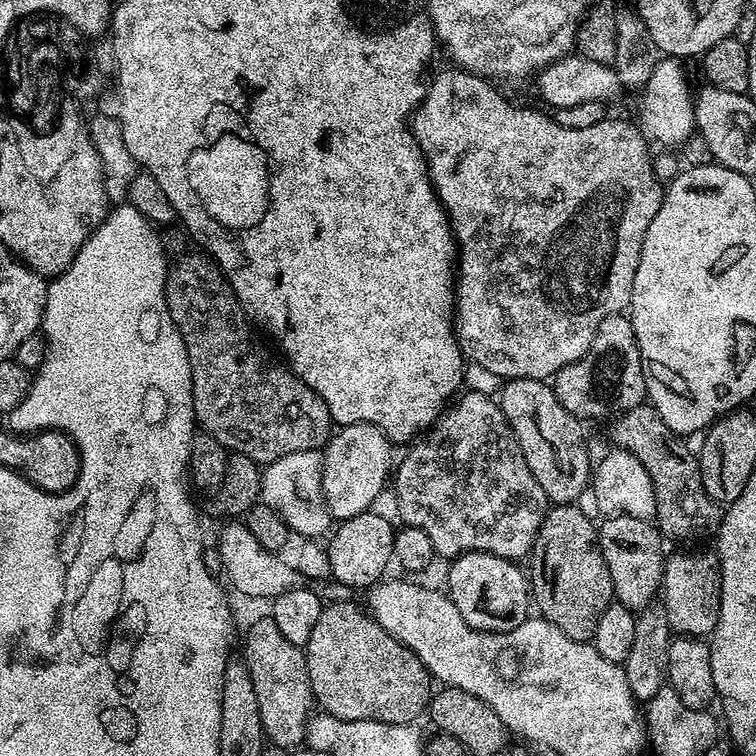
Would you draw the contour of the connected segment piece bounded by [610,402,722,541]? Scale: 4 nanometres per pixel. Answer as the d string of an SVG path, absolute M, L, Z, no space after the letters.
M648 402L620 413L611 424L611 443L617 449L634 454L634 458L646 466L646 474L650 474L656 499L654 523L661 533L669 541L700 540L708 535L711 537L719 529L722 508L710 498L710 494L706 494L702 486L700 461L697 453L688 449L689 441L670 430L670 426L662 422L656 409Z

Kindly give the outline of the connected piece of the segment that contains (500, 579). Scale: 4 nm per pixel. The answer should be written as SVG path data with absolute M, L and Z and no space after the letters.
M464 552L449 564L452 565L448 568L447 595L471 628L480 632L509 632L529 619L530 580L516 566L505 566L501 556L489 552Z

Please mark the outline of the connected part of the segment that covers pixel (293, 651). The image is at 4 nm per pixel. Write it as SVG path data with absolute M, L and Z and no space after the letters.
M264 614L248 628L244 636L244 655L242 661L248 668L254 695L258 698L258 713L267 743L276 748L299 749L308 735L310 717L314 712L310 674L306 670L304 648L294 646L282 635L282 630Z

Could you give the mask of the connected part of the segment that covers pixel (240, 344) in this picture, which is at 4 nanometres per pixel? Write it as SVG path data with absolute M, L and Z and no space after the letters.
M181 255L169 267L166 295L168 309L186 342L186 354L190 358L192 405L197 425L229 453L248 456L261 466L273 464L286 454L323 449L334 432L334 421L324 399L303 384L287 363L276 361L260 345L257 329L238 293L225 278L221 265L207 260L212 259L207 255L188 255Z

